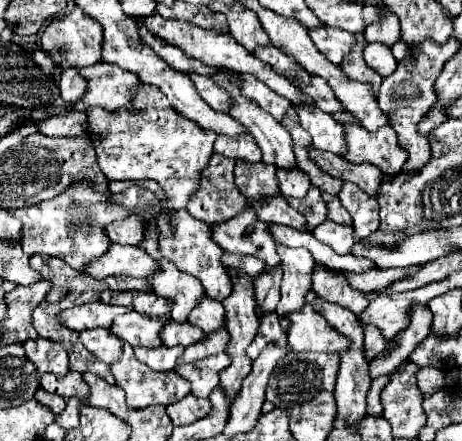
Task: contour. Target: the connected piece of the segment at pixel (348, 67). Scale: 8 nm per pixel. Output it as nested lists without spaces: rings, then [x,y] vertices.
[[[355,34],[355,38],[357,38],[357,42],[355,42],[351,54],[345,56],[345,60],[341,64],[341,70],[345,72],[345,76],[349,76],[349,80],[373,84],[373,92],[379,92],[381,76],[377,72],[373,72],[373,68],[369,68],[365,64],[365,60],[363,60],[363,46],[367,44],[365,36],[363,34]]]

